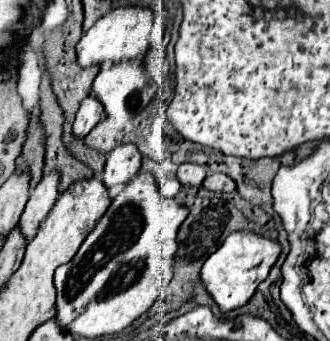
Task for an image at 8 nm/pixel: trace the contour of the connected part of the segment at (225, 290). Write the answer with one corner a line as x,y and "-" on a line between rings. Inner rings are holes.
233,232
219,246
219,250
205,260
201,268
201,282
209,292
209,296
217,302
221,312
237,310
249,302
257,286
269,276
269,270
275,264
279,252
281,252
281,246
273,240
267,240
253,232

